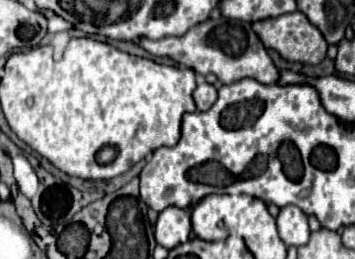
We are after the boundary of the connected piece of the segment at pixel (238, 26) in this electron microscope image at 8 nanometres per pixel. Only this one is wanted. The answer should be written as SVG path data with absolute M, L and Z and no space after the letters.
M225 17L207 19L205 23L195 25L195 29L189 29L183 37L163 37L157 41L141 37L137 39L137 45L155 57L169 57L181 67L189 67L199 75L215 73L223 85L235 83L245 77L257 79L259 83L265 85L273 85L279 77L279 71L273 65L271 57L267 55L263 43L257 39L251 25L245 21L235 21Z

